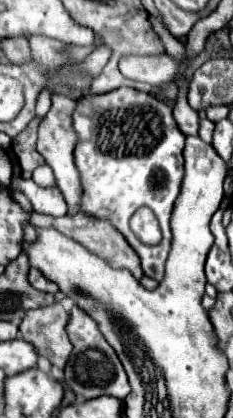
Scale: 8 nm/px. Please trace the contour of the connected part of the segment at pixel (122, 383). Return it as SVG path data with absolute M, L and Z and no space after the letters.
M74 306L70 310L70 320L66 326L68 338L74 346L68 364L66 364L66 374L64 374L64 382L74 390L74 394L90 400L96 396L114 396L118 400L124 400L130 394L130 384L128 384L128 376L114 352L114 348L106 342L106 338L102 336L102 332L98 330L96 322L78 306Z

